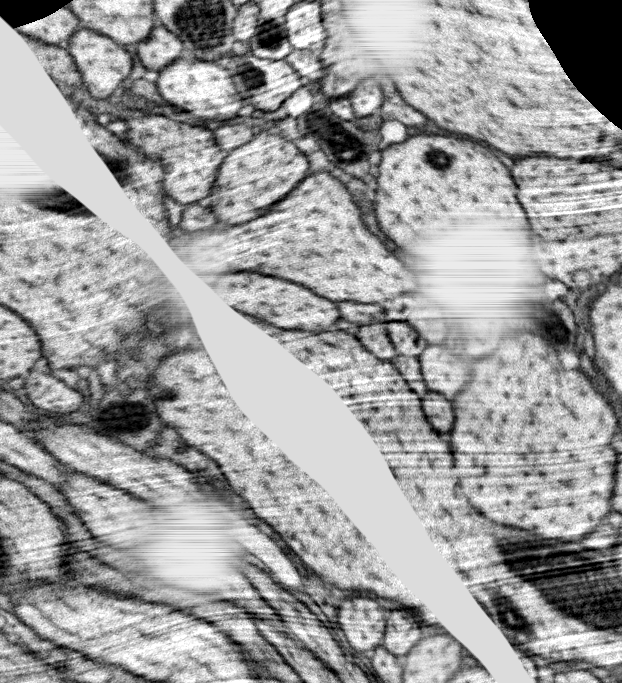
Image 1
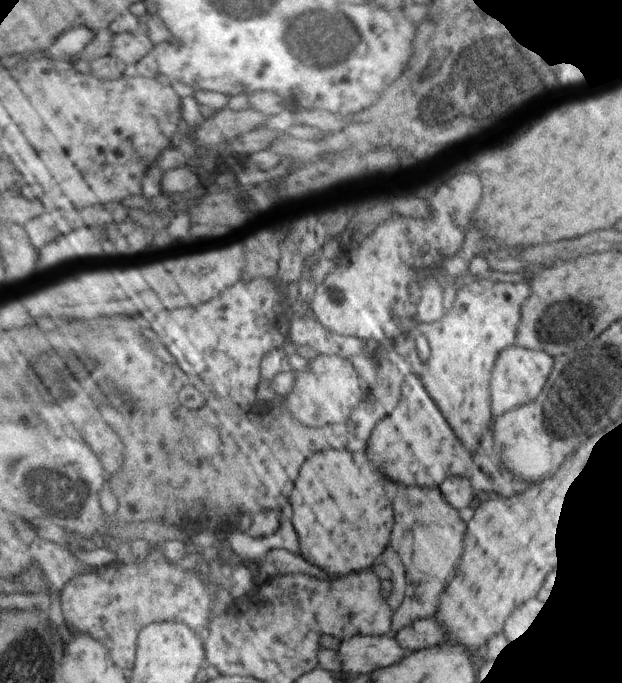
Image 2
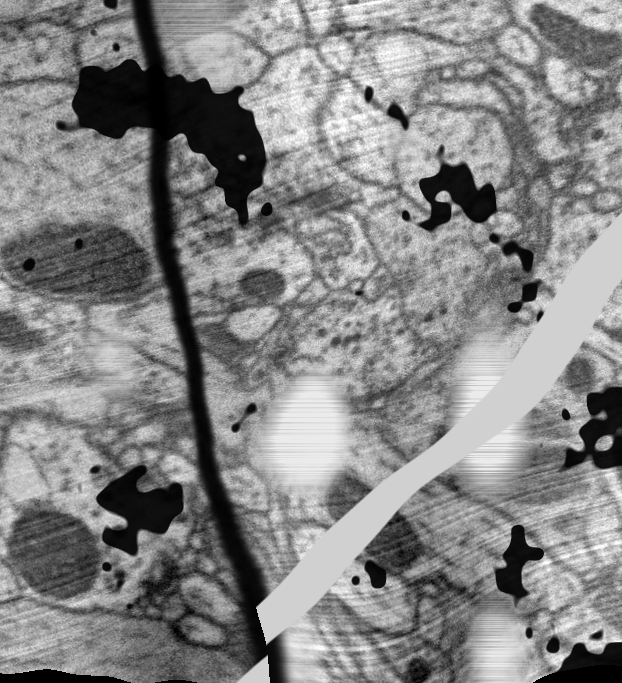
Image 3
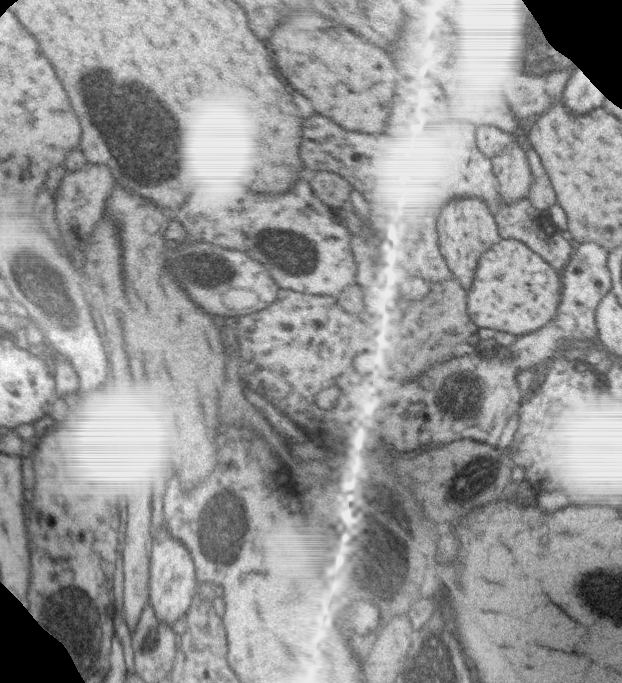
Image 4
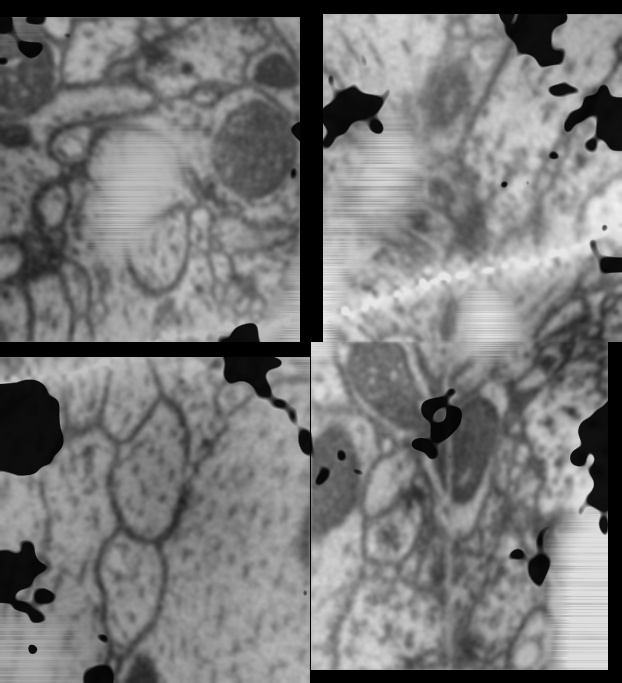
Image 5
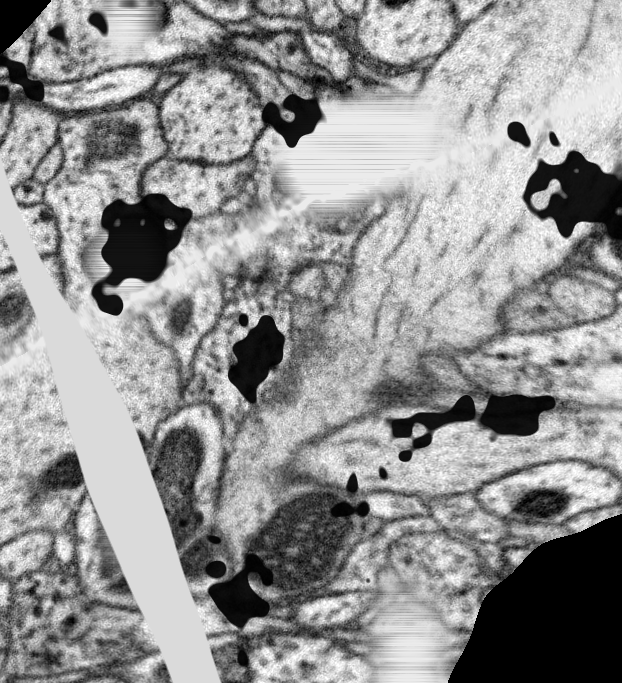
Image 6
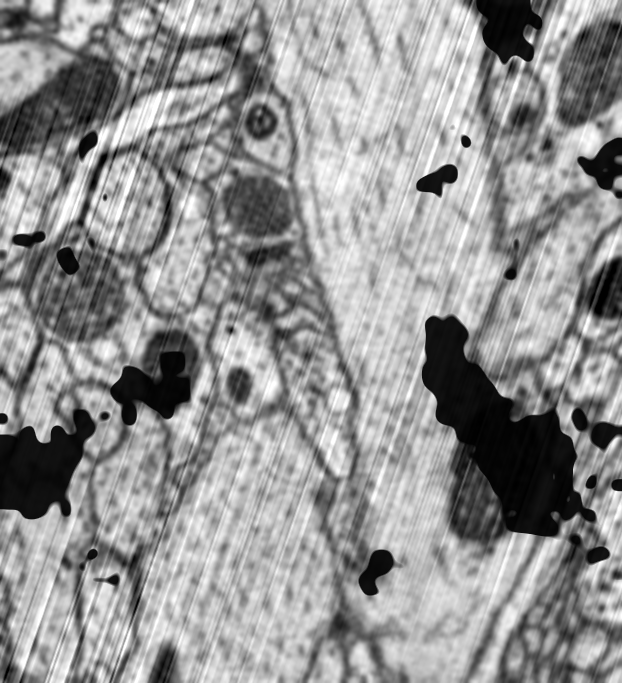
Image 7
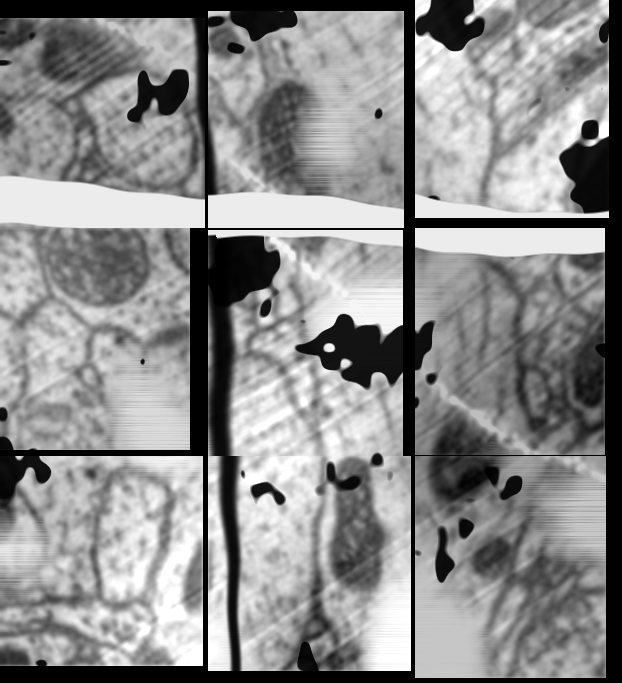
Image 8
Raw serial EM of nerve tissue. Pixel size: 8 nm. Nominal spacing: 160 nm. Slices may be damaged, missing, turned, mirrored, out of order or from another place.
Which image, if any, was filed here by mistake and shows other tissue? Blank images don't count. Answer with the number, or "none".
1

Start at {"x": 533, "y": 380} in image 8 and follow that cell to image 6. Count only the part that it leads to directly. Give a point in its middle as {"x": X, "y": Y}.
{"x": 370, "y": 555}

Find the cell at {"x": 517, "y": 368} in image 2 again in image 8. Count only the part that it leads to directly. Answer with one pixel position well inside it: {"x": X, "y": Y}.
{"x": 116, "y": 356}

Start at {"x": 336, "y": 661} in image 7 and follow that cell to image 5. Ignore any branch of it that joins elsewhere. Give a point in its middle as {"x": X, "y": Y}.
{"x": 394, "y": 477}

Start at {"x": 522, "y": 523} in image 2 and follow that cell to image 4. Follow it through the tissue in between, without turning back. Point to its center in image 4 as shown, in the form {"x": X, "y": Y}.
{"x": 610, "y": 181}

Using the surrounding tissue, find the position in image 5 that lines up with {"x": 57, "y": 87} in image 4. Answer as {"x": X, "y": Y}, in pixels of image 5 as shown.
{"x": 337, "y": 627}

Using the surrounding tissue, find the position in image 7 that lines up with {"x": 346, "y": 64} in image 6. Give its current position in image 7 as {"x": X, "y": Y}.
{"x": 187, "y": 72}

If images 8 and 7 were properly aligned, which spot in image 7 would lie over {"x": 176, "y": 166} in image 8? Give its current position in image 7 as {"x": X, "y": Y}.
{"x": 142, "y": 219}

